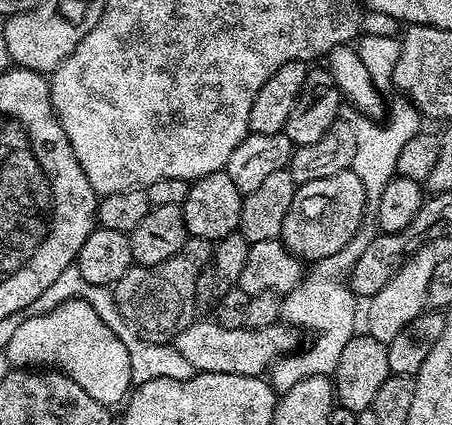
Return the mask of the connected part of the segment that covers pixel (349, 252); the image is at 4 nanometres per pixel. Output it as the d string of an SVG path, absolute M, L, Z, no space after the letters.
M398 98L392 103L390 100L389 114L384 123L368 119L367 116L359 114L354 109L346 112L346 119L350 121L357 133L357 153L353 156L350 171L357 173L361 185L365 185L367 214L363 216L362 225L357 229L357 233L353 233L345 249L337 249L337 253L329 257L314 260L306 270L303 280L288 295L282 296L282 318L296 329L302 329L304 332L305 330L315 331L315 343L309 344L307 348L304 346L290 355L282 356L271 364L269 382L276 392L282 393L293 389L293 385L297 385L297 381L305 381L305 377L334 376L337 361L341 361L341 349L345 349L352 335L356 334L357 296L344 279L350 276L353 265L361 259L361 253L365 253L365 249L373 245L376 235L380 234L379 225L374 217L377 213L377 201L381 201L381 192L385 190L385 185L389 185L389 181L397 174L397 157L401 157L401 149L405 149L409 137L413 137L421 130L421 123L419 123L421 116L418 109L411 104L410 99Z

